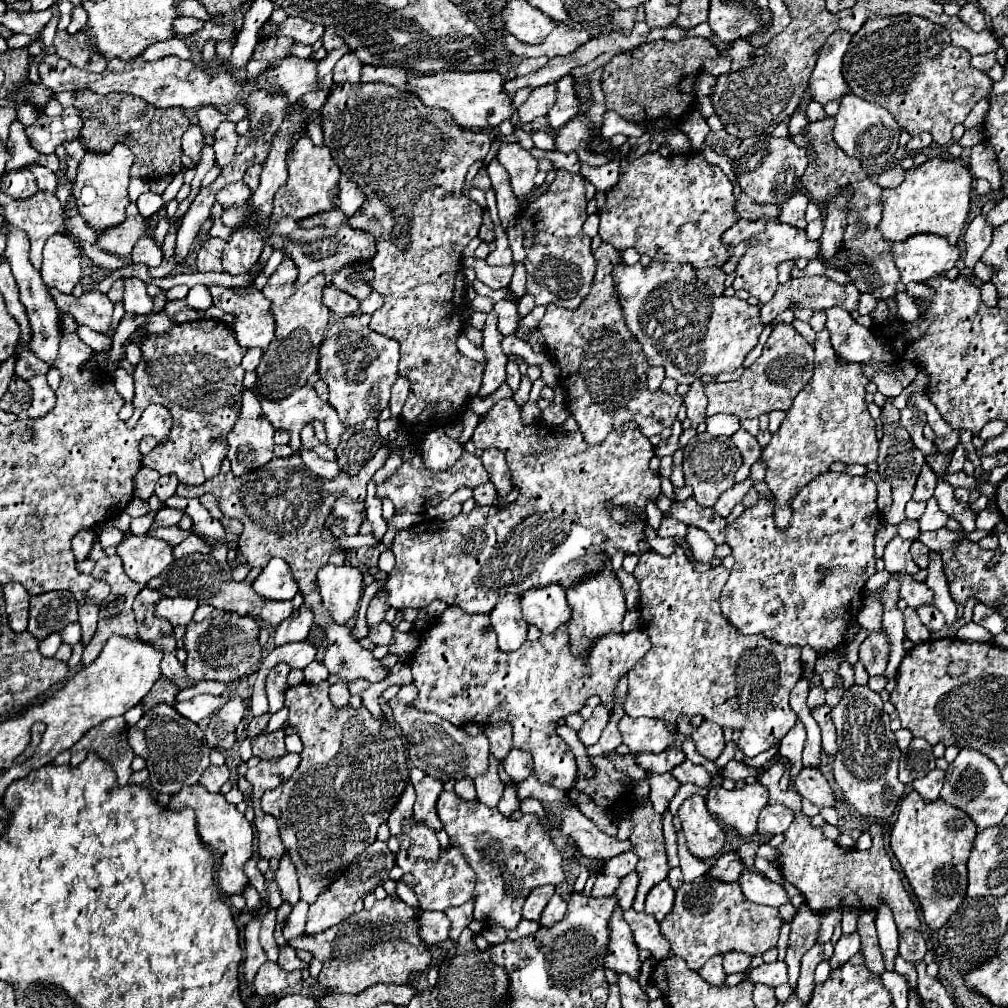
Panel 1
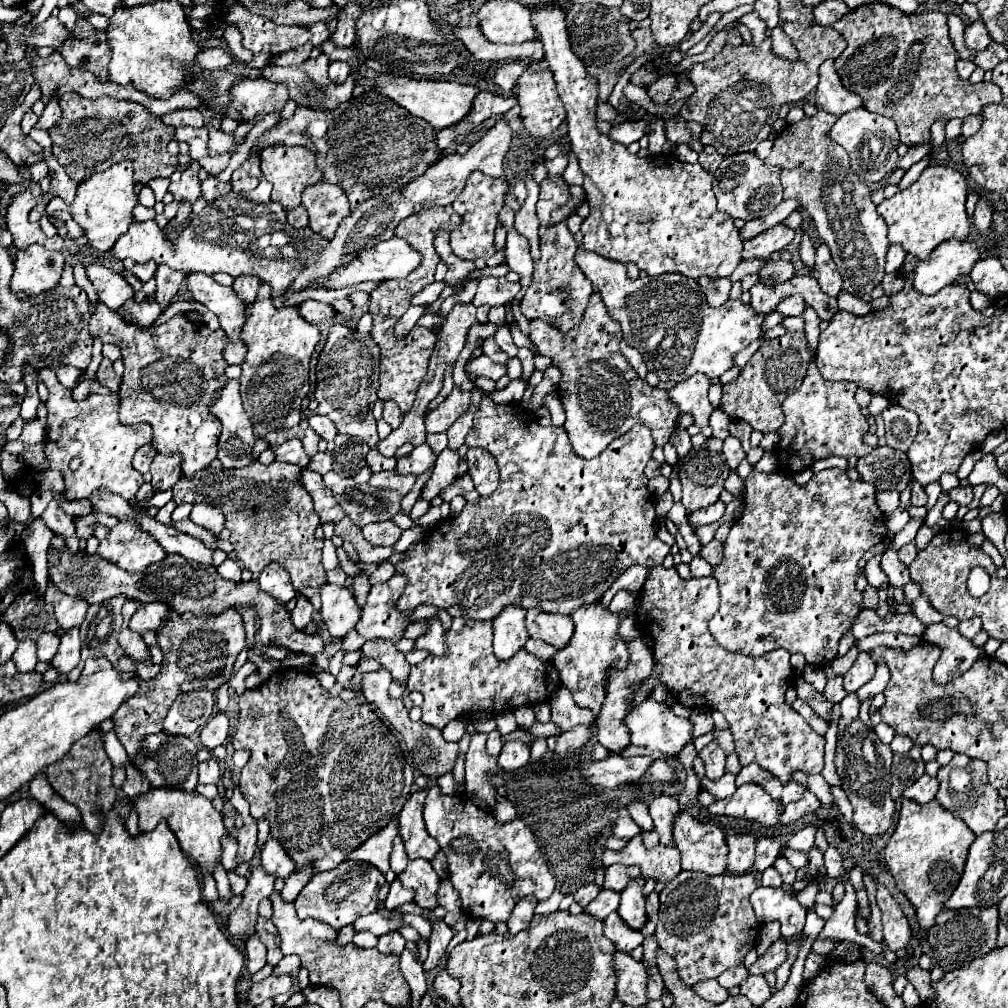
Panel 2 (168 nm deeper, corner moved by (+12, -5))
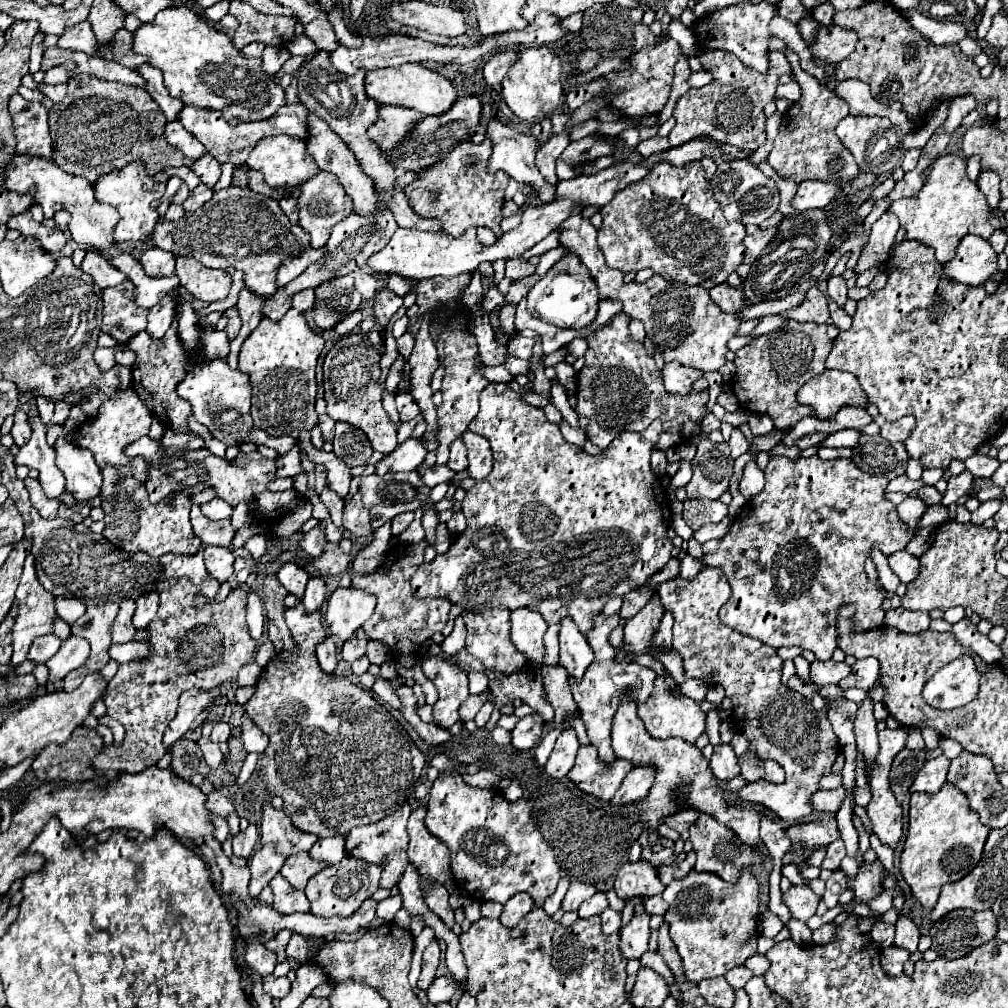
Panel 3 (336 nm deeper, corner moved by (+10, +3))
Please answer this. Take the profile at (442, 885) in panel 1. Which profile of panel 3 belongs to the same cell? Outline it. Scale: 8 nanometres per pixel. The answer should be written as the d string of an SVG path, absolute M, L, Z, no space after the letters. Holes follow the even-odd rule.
M396 895L396 897L386 897L382 901L378 901L378 907L376 907L376 917L384 919L384 921L392 921L396 911L402 907L402 897Z

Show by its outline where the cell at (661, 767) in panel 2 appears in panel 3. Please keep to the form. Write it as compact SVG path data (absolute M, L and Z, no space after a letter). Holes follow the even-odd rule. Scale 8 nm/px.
M650 765L634 767L626 775L624 783L620 785L620 789L616 791L616 795L610 803L616 807L616 805L628 805L628 803L636 803L636 801L644 799L654 783L654 775L656 775L654 767L650 767Z

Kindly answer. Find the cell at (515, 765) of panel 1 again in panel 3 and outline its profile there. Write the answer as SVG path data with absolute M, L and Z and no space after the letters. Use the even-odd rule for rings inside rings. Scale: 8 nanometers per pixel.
M532 713L532 715L518 719L516 727L512 729L512 745L520 751L532 749L540 741L544 725L546 725L546 721L540 713Z

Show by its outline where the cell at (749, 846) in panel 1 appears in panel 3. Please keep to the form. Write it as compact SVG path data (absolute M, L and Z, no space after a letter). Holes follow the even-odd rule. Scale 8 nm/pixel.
M826 815L822 819L802 821L790 827L788 835L792 841L806 841L810 847L820 847L820 845L830 845L832 841L836 841L840 837L840 831L838 831L836 817Z

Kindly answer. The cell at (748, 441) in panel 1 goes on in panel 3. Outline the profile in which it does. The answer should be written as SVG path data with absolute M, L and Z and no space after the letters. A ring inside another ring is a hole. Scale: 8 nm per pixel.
M738 429L732 431L732 437L730 437L728 445L730 445L730 451L732 451L732 459L738 459L740 455L744 455L750 449L750 443L746 441L746 437Z

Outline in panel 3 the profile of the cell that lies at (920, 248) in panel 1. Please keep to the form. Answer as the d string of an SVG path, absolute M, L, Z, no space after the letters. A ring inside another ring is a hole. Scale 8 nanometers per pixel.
M964 237L958 245L954 261L944 265L944 273L958 283L984 285L998 273L998 253L982 237Z

